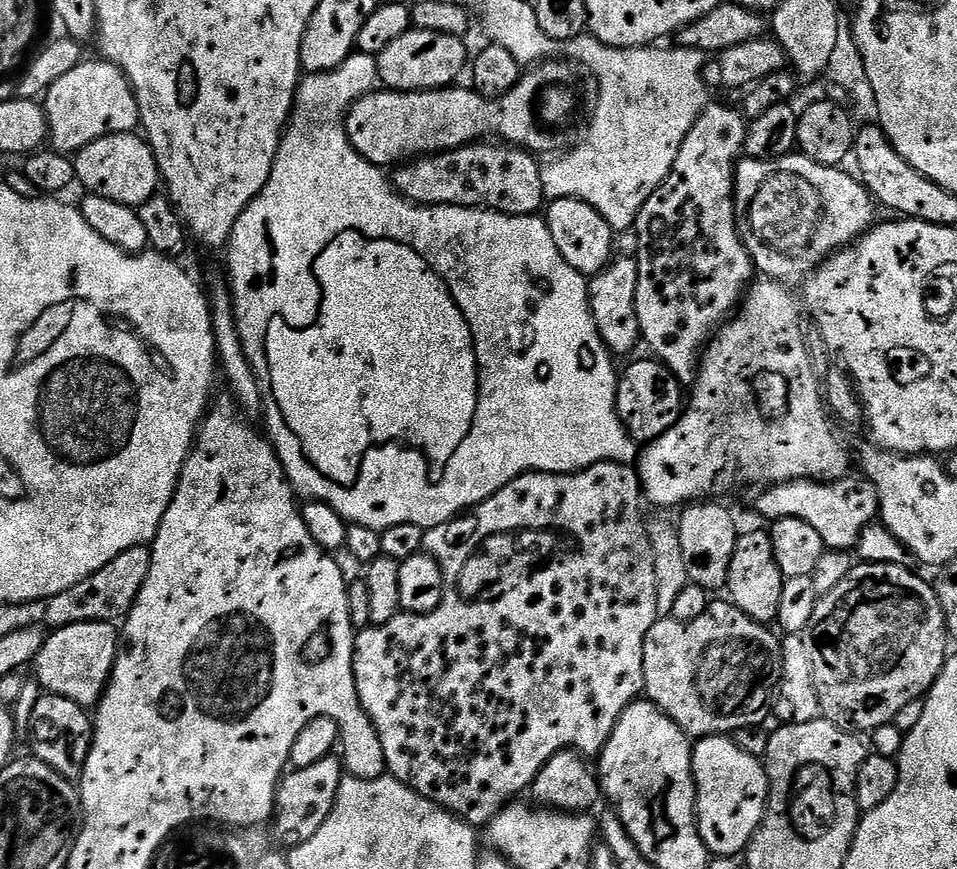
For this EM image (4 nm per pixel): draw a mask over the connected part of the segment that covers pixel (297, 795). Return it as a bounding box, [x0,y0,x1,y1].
[274,755,342,849]

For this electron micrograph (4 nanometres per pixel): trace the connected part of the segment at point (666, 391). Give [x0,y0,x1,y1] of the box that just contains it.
[616,358,682,446]

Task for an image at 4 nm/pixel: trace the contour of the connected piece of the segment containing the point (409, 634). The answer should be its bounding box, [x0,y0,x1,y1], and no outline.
[352,462,658,826]

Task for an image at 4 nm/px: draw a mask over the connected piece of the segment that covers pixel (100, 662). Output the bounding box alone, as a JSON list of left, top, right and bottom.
[35,620,121,710]

